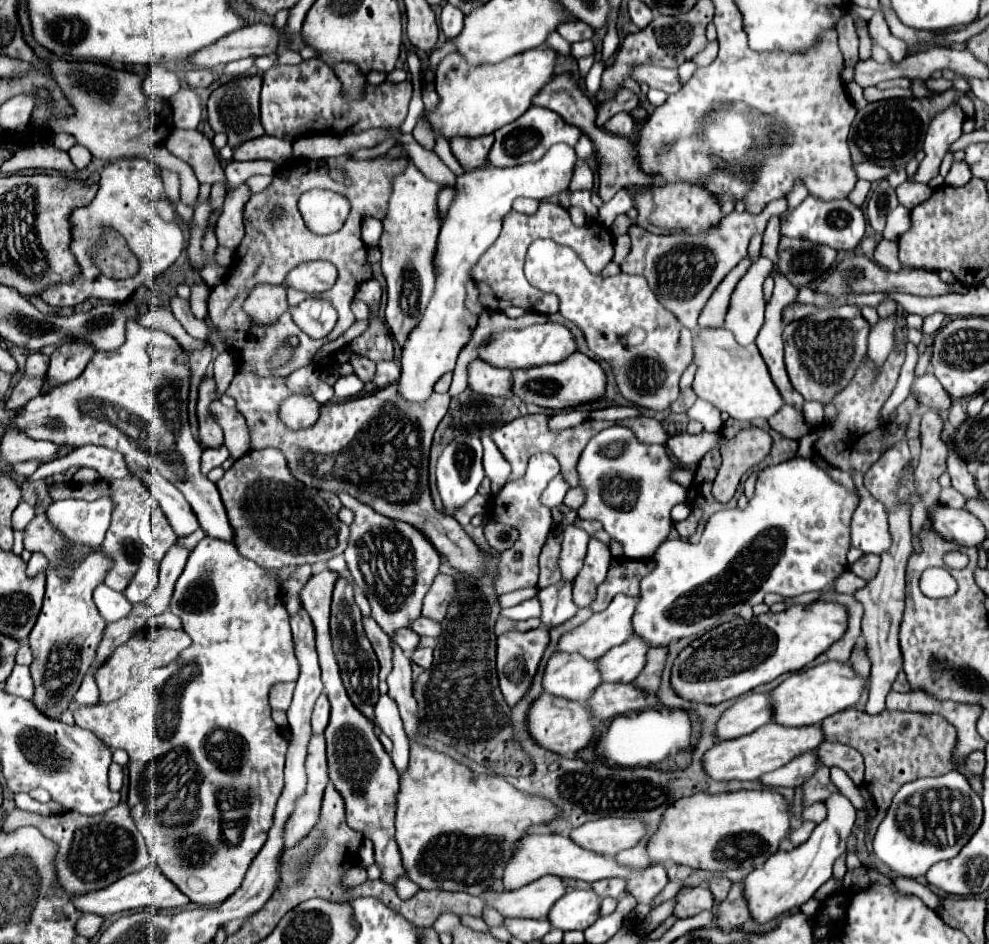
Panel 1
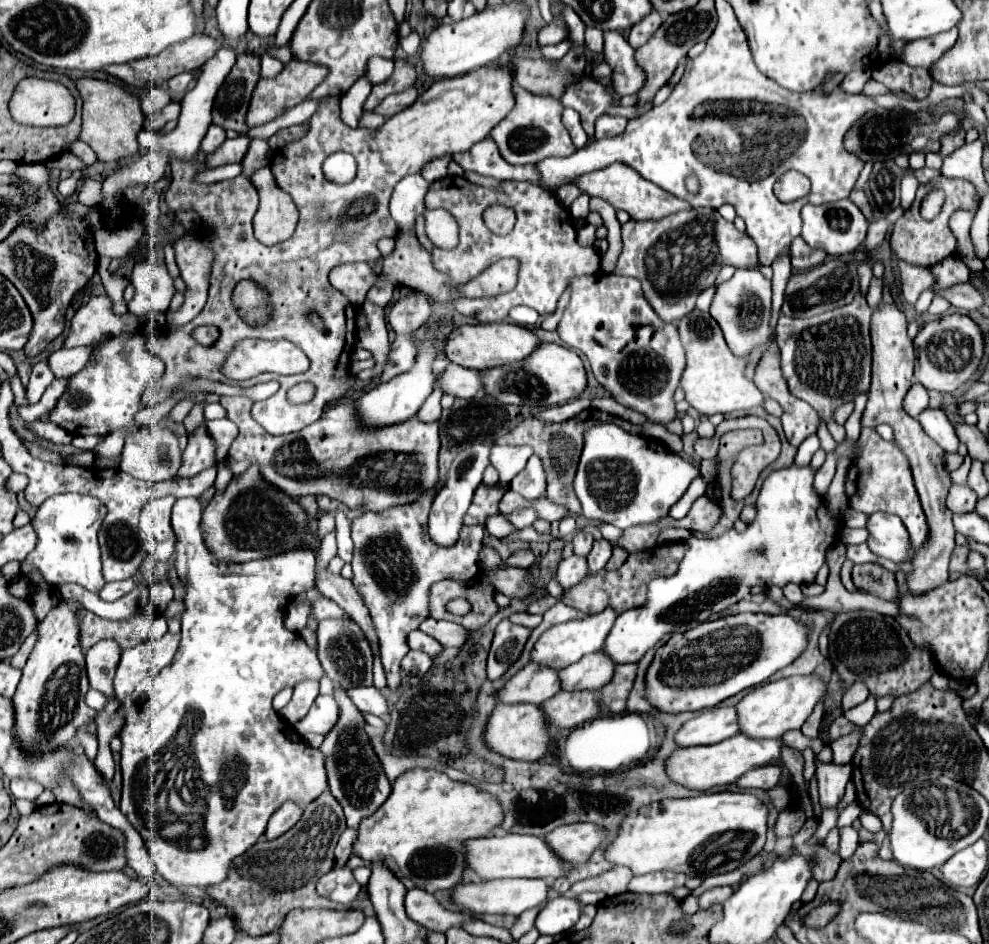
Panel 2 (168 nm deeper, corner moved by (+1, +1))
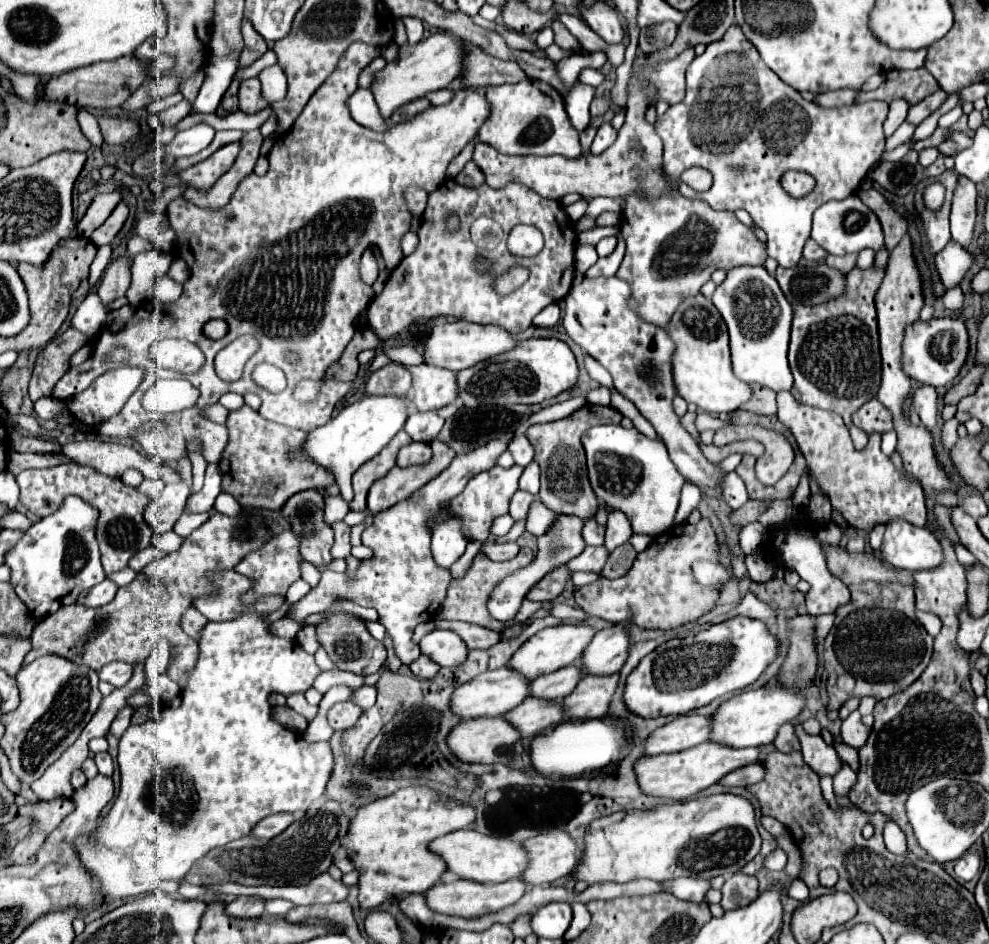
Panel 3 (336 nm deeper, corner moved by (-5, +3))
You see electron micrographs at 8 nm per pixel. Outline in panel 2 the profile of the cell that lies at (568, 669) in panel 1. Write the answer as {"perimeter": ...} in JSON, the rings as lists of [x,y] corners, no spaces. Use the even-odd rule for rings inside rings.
{"perimeter":[[[528,664],[500,692],[500,702],[530,702],[542,704],[562,690],[560,670],[540,664]]]}

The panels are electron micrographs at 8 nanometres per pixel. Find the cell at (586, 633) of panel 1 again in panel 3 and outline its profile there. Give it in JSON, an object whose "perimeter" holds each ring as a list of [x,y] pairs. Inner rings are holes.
{"perimeter":[[[560,624],[560,626],[552,626],[552,628],[544,628],[540,632],[536,632],[530,640],[526,640],[508,660],[508,668],[512,668],[514,672],[518,672],[520,676],[524,676],[526,680],[534,680],[542,674],[550,674],[556,672],[564,666],[570,666],[578,660],[578,656],[582,656],[582,648],[586,648],[586,644],[592,640],[592,636],[596,634],[594,628],[586,626],[586,624]]]}

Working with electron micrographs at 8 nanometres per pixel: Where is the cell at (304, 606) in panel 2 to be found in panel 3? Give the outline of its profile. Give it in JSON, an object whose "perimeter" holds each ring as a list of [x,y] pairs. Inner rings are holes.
{"perimeter":[[[280,618],[280,620],[272,622],[272,626],[270,626],[270,634],[278,636],[278,638],[284,638],[284,640],[294,640],[300,628],[302,628],[302,622],[294,622],[294,620]]]}

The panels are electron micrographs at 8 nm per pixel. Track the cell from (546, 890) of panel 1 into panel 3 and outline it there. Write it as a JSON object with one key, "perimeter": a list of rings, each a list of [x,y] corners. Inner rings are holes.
{"perimeter":[[[518,878],[500,882],[500,884],[480,884],[480,882],[472,882],[472,880],[454,880],[454,882],[448,882],[448,884],[440,882],[440,884],[432,886],[424,896],[426,896],[428,908],[434,910],[434,912],[442,912],[446,916],[476,918],[476,916],[498,912],[498,910],[518,902],[524,896],[524,892],[526,892],[526,884]]]}

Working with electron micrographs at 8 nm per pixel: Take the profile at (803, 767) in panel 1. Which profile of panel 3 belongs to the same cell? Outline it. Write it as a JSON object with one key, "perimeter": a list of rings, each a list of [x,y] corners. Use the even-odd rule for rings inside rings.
{"perimeter":[[[754,762],[754,764],[748,764],[746,768],[738,768],[730,774],[726,774],[722,780],[718,780],[718,784],[722,786],[748,786],[748,784],[756,784],[758,780],[762,780],[762,764],[760,762]]]}

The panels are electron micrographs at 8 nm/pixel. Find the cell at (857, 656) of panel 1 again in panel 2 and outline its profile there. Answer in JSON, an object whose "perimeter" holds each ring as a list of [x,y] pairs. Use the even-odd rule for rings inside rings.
{"perimeter":[[[854,682],[846,694],[844,694],[844,700],[842,700],[842,710],[848,710],[848,708],[854,708],[858,704],[862,704],[866,698],[868,698],[868,686],[864,682]]]}

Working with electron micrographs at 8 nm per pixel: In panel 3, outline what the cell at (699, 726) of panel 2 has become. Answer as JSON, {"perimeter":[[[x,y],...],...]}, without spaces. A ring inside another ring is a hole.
{"perimeter":[[[698,714],[676,716],[672,722],[656,728],[644,740],[644,754],[656,756],[656,754],[692,748],[696,744],[708,742],[708,730],[710,730],[708,716],[698,716]]]}

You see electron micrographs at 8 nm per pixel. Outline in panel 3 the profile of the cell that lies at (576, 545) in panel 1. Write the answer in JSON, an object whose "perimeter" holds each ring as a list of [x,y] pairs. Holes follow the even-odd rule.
{"perimeter":[[[590,518],[590,520],[586,520],[586,524],[584,524],[582,536],[584,536],[586,544],[590,544],[590,546],[600,546],[600,544],[604,544],[604,532],[606,532],[606,528],[600,526],[594,518]]]}

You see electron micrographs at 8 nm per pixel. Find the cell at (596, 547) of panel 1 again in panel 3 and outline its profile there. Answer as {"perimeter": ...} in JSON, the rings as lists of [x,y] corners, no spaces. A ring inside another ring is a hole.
{"perimeter":[[[612,510],[612,512],[608,514],[608,524],[606,524],[606,542],[604,542],[604,546],[608,548],[608,552],[612,552],[612,550],[618,548],[620,544],[628,542],[630,536],[632,536],[630,520],[628,520],[620,510]]]}

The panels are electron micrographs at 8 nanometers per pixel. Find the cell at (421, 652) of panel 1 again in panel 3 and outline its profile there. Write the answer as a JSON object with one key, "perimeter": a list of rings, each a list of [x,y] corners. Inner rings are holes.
{"perimeter":[[[422,654],[414,664],[410,664],[410,670],[412,670],[414,676],[418,676],[418,678],[434,678],[434,676],[438,674],[440,666],[438,666],[434,660],[430,660],[428,656]]]}

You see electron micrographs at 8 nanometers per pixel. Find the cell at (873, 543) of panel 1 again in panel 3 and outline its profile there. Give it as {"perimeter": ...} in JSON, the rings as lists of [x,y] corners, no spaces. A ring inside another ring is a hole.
{"perimeter":[[[894,518],[886,524],[880,554],[890,566],[910,572],[936,570],[944,562],[942,544],[934,538],[934,534],[900,518]]]}

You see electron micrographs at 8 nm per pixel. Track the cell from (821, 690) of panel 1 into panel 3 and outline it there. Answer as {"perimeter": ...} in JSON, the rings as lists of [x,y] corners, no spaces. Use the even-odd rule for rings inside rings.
{"perimeter":[[[762,686],[758,690],[746,690],[722,702],[710,714],[710,740],[730,748],[748,748],[748,746],[766,746],[774,740],[778,726],[784,722],[796,720],[804,708],[804,692],[788,690],[782,686]]]}

